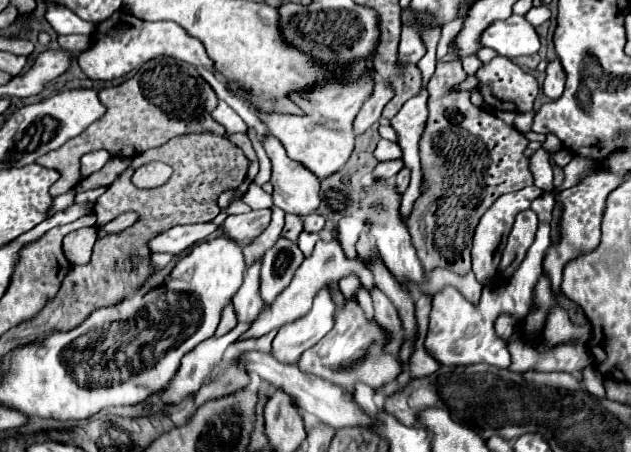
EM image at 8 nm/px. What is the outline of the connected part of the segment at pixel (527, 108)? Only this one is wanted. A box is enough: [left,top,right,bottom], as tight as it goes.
[477,57,539,113]

